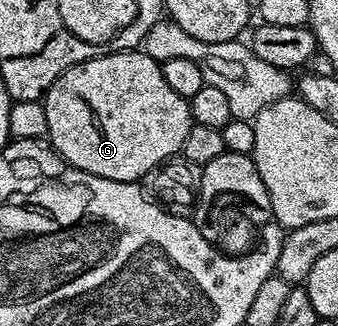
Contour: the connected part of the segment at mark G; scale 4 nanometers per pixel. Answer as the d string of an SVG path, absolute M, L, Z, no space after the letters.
M141 49L121 54L99 53L98 57L68 68L48 88L44 99L48 116L48 142L66 165L108 180L138 182L152 168L175 157L188 136L192 119L190 103L164 80L161 65Z

